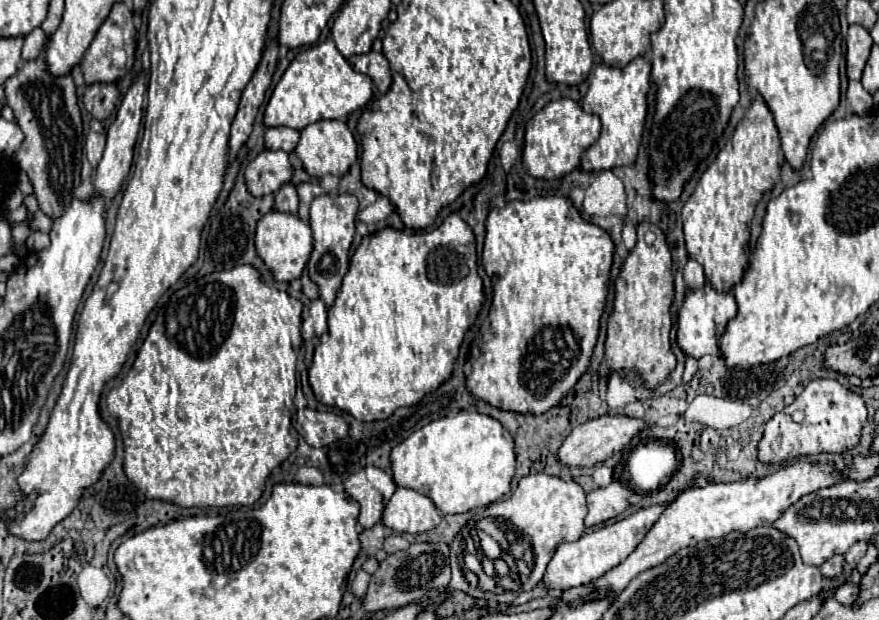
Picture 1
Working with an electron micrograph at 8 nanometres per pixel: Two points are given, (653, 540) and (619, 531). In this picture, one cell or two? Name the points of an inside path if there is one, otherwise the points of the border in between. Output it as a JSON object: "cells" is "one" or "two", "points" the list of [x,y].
{"cells":"two","points":[[622,561],[635,550],[635,547],[642,541],[643,535],[650,530],[652,524],[662,514]]}

